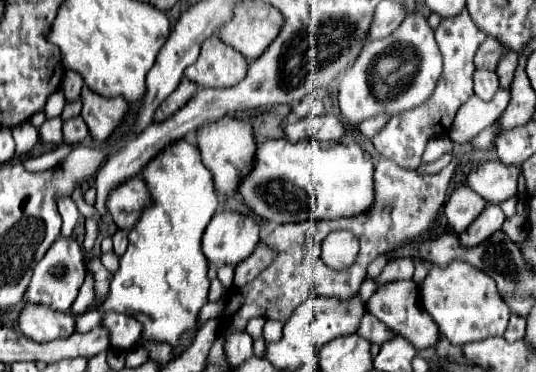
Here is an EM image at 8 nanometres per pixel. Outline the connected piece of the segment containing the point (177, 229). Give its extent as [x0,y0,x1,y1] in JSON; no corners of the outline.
[75,141,219,349]

